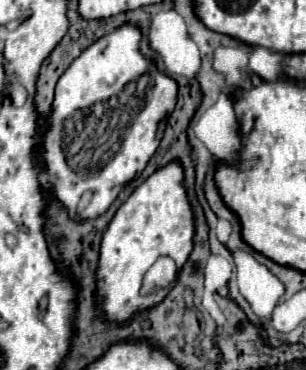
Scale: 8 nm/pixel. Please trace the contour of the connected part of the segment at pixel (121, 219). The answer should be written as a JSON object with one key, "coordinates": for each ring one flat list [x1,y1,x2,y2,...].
{"coordinates":[[170,161,166,167,154,171,138,189,134,189,134,193,116,211,102,237,100,263,96,273,96,295,100,299,102,313,110,321,126,323,132,315,160,303,172,285,144,295,144,275,160,255,178,259,178,269,182,269,192,251,194,233,194,211,184,187,184,167,180,161]]}

